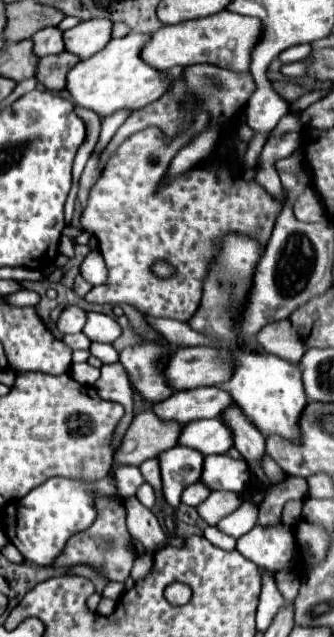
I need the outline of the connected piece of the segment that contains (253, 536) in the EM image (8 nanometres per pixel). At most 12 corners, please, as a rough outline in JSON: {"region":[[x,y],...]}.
{"region":[[283,524],[255,526],[237,538],[247,560],[271,572],[297,564]]}

